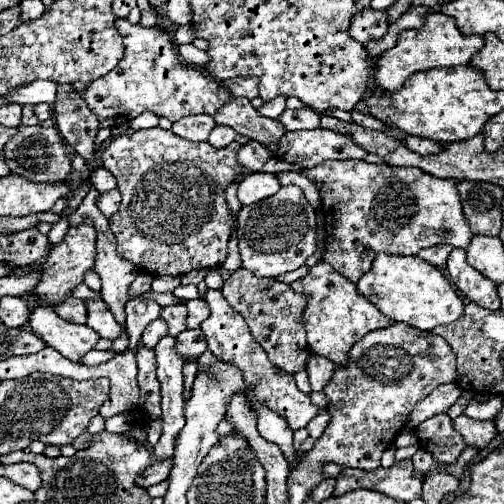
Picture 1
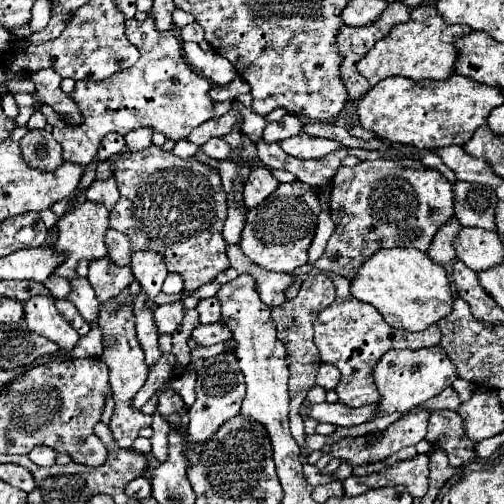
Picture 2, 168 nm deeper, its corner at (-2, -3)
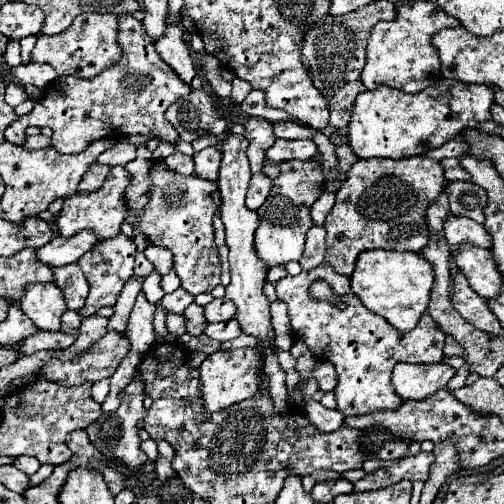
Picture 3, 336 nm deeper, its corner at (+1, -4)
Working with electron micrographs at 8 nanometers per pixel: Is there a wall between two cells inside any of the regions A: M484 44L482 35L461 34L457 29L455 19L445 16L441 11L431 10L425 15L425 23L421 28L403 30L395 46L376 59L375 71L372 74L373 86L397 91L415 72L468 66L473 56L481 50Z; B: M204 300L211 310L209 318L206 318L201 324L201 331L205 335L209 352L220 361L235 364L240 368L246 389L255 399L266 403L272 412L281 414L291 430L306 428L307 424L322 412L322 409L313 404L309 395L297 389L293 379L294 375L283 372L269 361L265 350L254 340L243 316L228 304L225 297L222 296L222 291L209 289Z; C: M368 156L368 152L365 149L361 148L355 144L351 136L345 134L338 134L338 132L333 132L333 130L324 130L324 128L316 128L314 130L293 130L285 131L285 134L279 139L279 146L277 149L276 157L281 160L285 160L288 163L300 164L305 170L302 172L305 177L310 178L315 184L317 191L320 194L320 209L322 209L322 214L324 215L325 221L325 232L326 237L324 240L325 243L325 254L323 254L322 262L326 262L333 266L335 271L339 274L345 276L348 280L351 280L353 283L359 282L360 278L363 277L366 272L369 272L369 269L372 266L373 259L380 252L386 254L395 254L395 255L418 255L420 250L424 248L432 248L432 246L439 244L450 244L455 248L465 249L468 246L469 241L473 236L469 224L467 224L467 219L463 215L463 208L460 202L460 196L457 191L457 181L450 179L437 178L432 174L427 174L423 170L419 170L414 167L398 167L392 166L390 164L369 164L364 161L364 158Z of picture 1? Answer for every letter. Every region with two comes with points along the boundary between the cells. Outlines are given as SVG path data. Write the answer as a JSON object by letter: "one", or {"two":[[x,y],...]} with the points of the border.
{"A":"one","B":"one","C":{"two":[[363,160],[358,158],[331,158],[305,169]]}}

